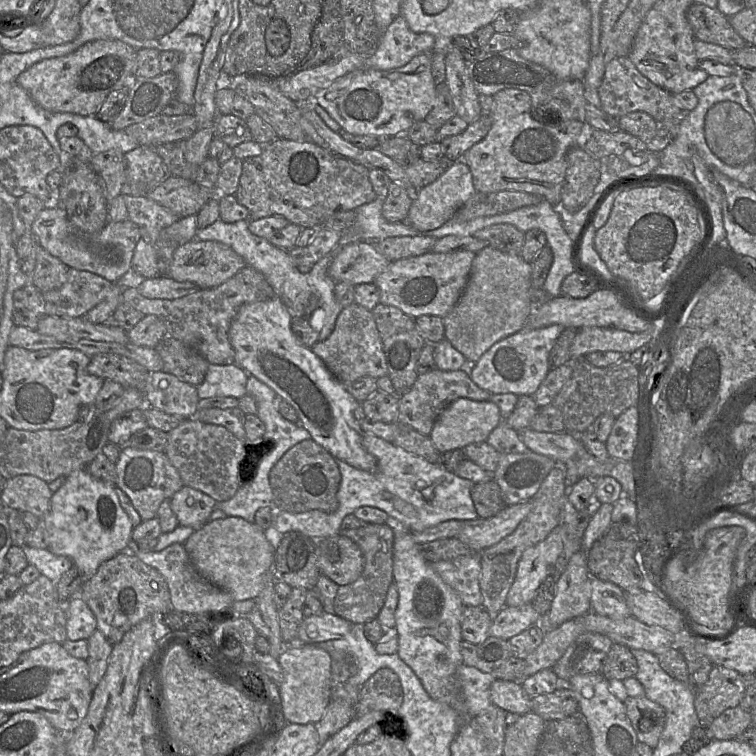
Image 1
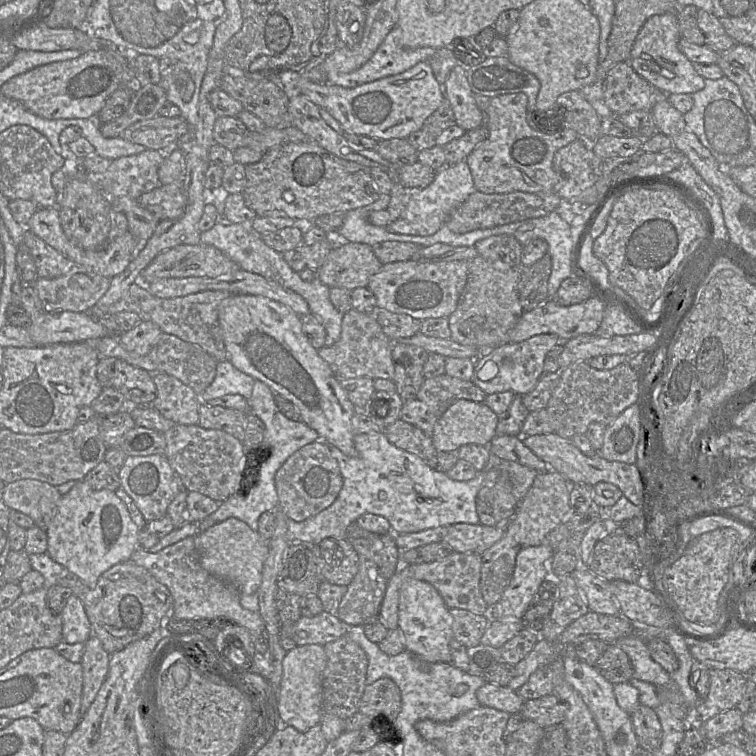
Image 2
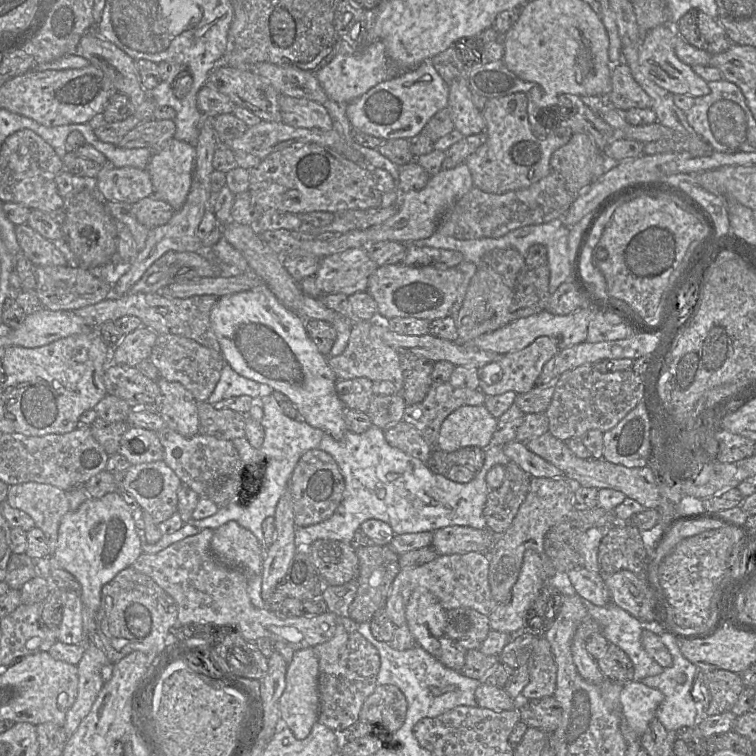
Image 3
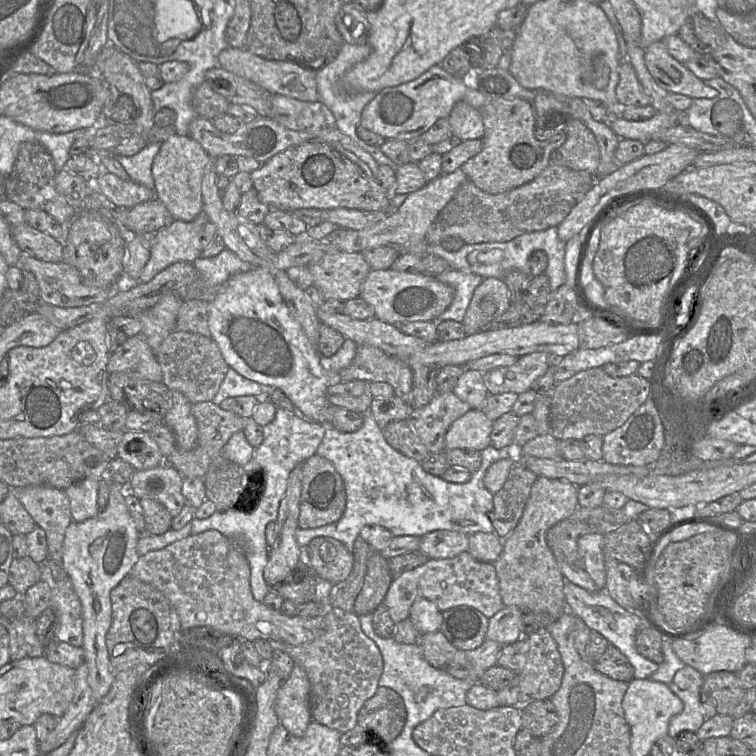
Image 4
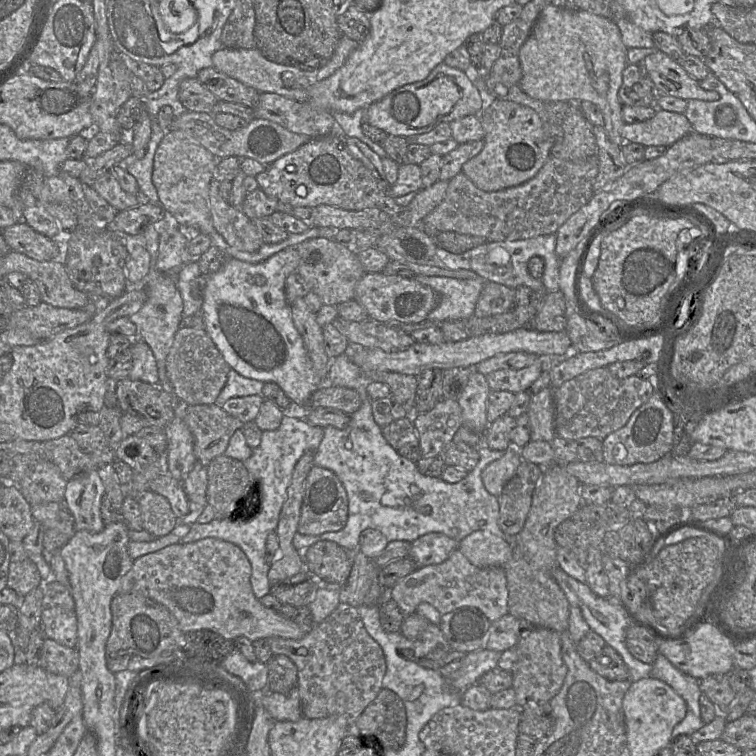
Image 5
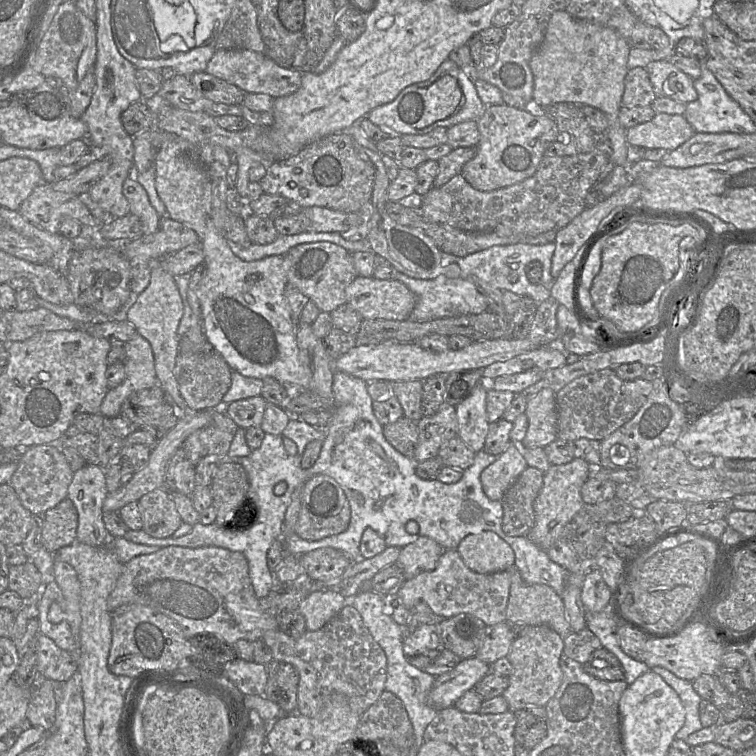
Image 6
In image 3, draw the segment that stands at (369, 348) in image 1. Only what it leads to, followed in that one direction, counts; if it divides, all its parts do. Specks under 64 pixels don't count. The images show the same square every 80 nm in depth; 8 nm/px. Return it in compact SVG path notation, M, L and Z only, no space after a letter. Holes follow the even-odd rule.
M380 315L376 321L353 320L347 347L338 356L326 356L328 365L337 380L367 378L372 382L389 381L400 394L403 389L403 374L400 365L400 355L382 340L382 332L388 319Z

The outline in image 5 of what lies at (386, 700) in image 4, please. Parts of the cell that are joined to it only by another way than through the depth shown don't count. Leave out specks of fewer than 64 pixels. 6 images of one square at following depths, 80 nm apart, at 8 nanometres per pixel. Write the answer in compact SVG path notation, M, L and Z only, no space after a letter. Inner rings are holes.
M382 688L377 697L364 709L362 714L356 720L353 725L353 731L359 736L373 736L377 739L380 748L384 751L385 749L400 749L406 741L406 726L407 726L407 715L406 709L401 698L392 690Z

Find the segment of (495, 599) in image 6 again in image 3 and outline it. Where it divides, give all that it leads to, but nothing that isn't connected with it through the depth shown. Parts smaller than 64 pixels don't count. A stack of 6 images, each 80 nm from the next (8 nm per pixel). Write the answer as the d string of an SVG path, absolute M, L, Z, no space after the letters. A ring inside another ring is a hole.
M467 552L463 554L441 555L434 560L415 568L403 568L395 577L385 604L385 612L396 627L406 624L406 607L412 592L418 587L428 589L446 610L470 608L489 616L498 603L492 598L489 585L489 557L486 553Z

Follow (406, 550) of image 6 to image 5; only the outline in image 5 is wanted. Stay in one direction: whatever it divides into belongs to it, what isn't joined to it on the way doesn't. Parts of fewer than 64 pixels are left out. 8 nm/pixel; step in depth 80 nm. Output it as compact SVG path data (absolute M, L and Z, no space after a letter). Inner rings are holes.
M427 533L411 543L408 556L418 568L444 562L458 548L458 542L445 534Z

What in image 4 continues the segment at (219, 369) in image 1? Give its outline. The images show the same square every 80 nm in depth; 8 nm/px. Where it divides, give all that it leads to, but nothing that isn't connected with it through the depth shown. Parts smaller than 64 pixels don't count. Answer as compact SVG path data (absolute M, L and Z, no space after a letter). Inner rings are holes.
M229 367L212 402L219 405L227 398L239 396L255 396L256 398L262 398L267 395L267 388L272 387L247 379Z

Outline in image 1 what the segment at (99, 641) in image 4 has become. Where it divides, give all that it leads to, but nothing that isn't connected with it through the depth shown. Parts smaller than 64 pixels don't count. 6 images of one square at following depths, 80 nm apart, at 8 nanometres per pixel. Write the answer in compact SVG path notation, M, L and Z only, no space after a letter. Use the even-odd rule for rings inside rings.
M77 470L66 476L61 487L51 496L50 506L42 519L42 525L48 535L47 549L57 556L71 559L83 576L83 581L94 576L103 562L129 549L134 529L130 518L119 503L115 487L91 476L87 470Z

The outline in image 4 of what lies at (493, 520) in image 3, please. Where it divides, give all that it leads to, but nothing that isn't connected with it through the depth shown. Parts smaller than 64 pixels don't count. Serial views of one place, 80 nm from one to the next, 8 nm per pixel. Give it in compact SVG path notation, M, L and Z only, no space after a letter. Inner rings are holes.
M514 463L503 487L493 494L493 509L489 518L494 533L506 538L517 526L538 476L520 463Z

